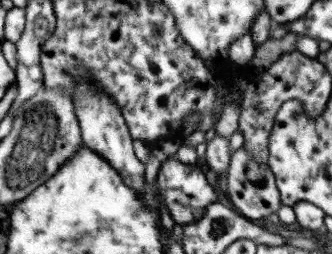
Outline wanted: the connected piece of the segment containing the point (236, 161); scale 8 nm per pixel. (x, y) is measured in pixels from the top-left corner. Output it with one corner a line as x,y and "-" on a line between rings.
245,145
232,155
230,167
227,169
226,181
230,201
242,216
262,223
266,217
281,209
280,189
275,175
271,173
270,166
260,164

